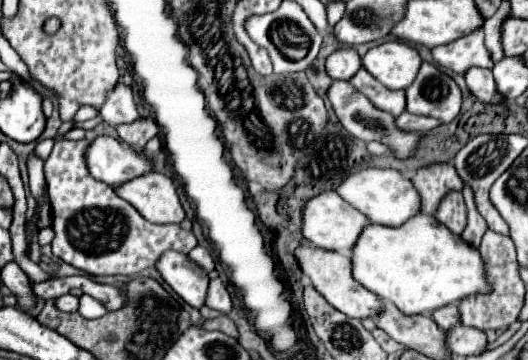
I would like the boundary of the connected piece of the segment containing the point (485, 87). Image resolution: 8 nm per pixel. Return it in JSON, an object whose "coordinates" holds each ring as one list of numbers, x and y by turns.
{"coordinates":[[472,67,468,69,468,73,464,73,464,79,466,79,466,85,468,89,484,103,502,103,504,99,498,95,496,91,496,83,494,83,494,77,492,77,492,71,490,69,480,69,480,67]]}

